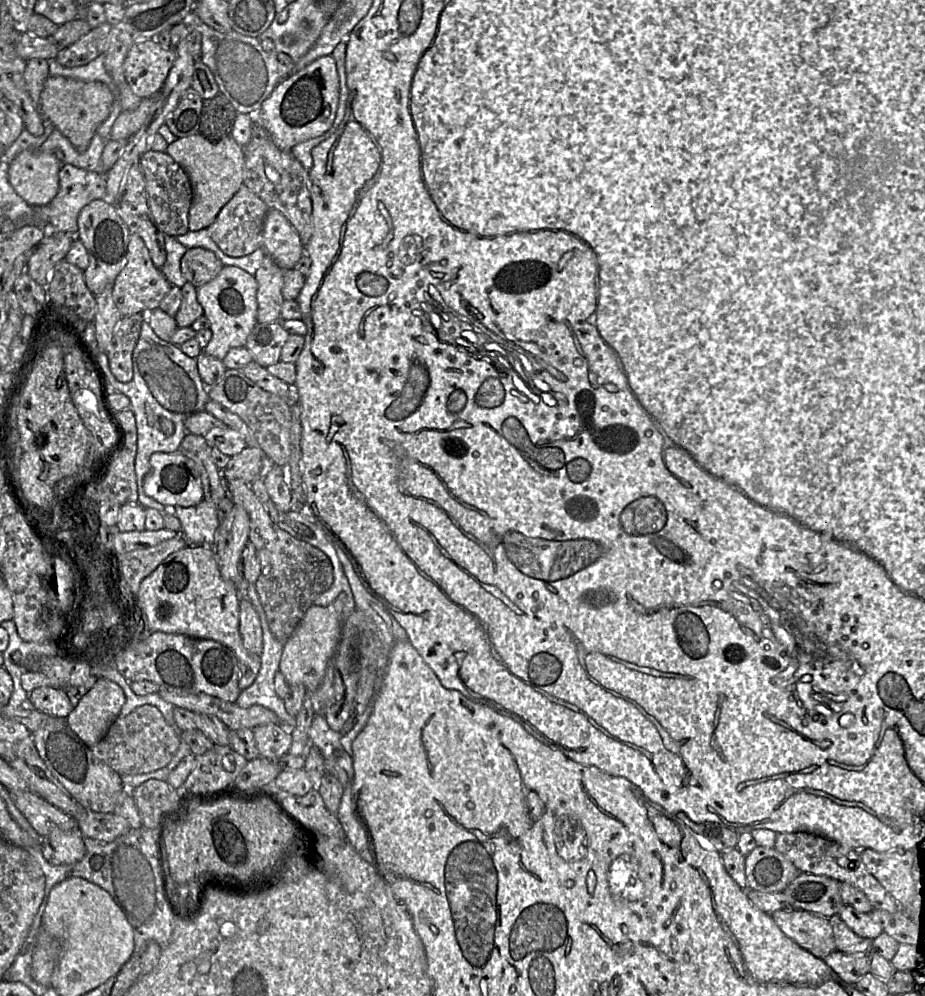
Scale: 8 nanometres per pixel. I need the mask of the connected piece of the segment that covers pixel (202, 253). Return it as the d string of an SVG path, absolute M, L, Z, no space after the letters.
M202 247L187 249L180 262L183 276L195 288L214 279L223 266L212 251Z

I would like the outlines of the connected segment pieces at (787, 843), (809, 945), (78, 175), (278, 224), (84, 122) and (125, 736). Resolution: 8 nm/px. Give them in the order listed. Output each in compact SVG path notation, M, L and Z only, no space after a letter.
M808 832L777 833L774 848L788 858L800 872L824 875L858 888L865 894L874 909L882 909L890 913L900 909L896 901L866 871L859 850L849 849L833 840Z
M785 909L771 914L780 930L815 957L824 959L836 950L832 919L799 909Z
M62 164L59 171L59 191L54 199L43 206L32 206L45 222L44 231L67 232L77 236L77 219L80 211L93 200L103 200L106 192L106 174L89 171L70 164Z
M276 209L267 211L262 237L266 255L283 270L293 269L304 255L305 246L301 243L298 232Z
M49 75L40 97L40 113L53 123L77 152L82 153L87 150L98 128L109 115L113 102L112 91L102 82Z
M143 705L125 717L118 717L106 736L89 746L93 755L121 776L145 774L166 766L176 754L180 739L158 708Z

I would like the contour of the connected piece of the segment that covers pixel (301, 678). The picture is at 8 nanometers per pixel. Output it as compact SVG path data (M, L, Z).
M312 604L285 642L279 672L283 674L289 685L303 685L308 692L315 691L324 677L328 662L336 655L340 637L340 619L336 608L332 605Z

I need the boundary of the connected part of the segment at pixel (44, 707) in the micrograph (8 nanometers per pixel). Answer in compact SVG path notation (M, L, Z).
M50 686L31 691L27 700L32 707L52 717L66 718L74 709L65 689Z

